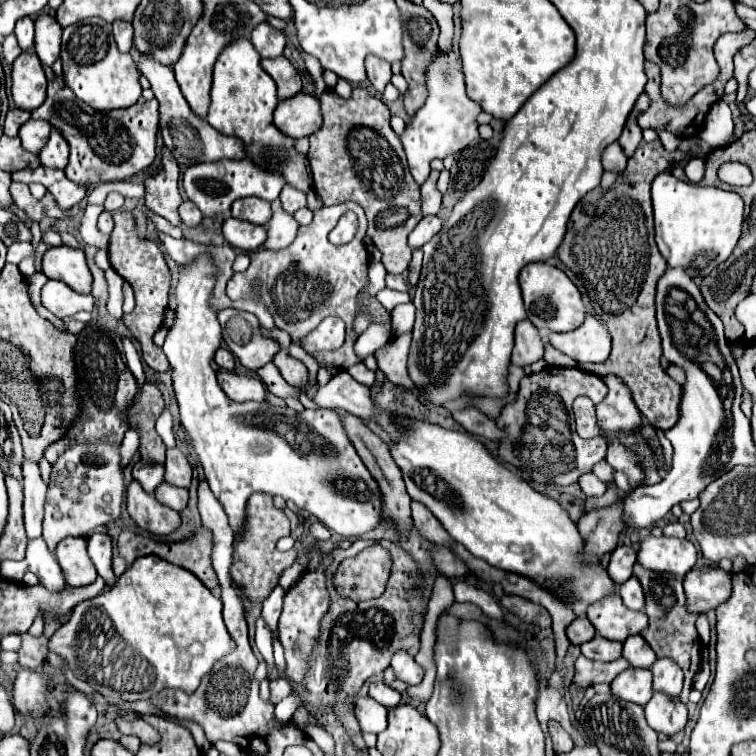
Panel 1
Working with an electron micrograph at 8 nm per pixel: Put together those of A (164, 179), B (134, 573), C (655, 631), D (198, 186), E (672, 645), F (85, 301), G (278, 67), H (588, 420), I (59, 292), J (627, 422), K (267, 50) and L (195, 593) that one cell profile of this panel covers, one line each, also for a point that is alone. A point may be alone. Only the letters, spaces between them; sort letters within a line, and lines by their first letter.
A
B L
C E
D
F I
G
H
J
K

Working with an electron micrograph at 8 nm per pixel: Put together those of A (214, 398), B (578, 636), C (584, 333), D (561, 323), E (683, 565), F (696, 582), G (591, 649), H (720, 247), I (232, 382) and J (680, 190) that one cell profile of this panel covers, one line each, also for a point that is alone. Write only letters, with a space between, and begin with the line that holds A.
A
B
C
D
E
F
G
H J
I

